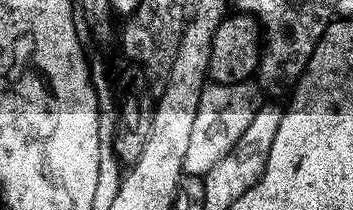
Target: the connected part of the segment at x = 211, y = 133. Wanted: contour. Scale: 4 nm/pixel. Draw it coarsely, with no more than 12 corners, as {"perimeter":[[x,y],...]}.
{"perimeter":[[252,83],[202,90],[184,175],[204,178],[243,138]]}

